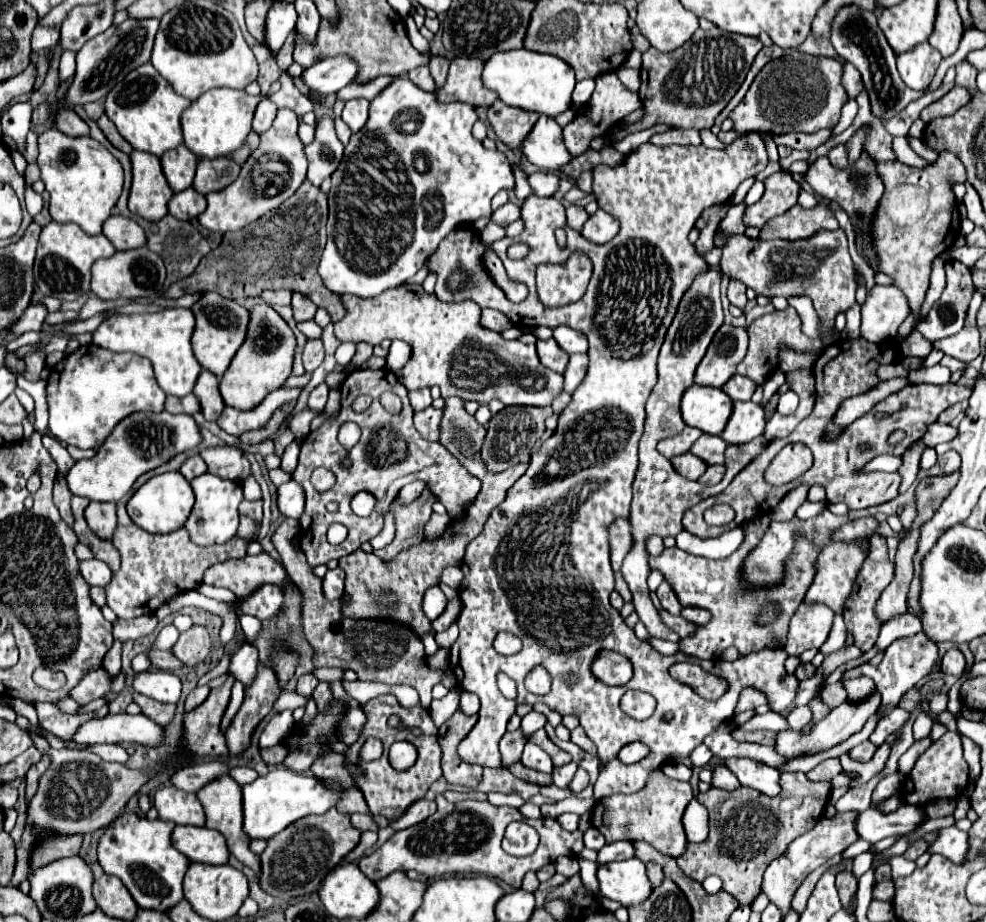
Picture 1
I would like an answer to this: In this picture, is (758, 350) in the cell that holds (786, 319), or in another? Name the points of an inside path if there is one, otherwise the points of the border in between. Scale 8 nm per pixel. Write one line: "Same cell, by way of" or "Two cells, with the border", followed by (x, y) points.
Same cell, by way of (777, 338)

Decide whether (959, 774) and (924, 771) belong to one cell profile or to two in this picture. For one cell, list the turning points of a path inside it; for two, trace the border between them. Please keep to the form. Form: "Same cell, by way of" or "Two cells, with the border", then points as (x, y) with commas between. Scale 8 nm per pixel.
Same cell, by way of (942, 769)

